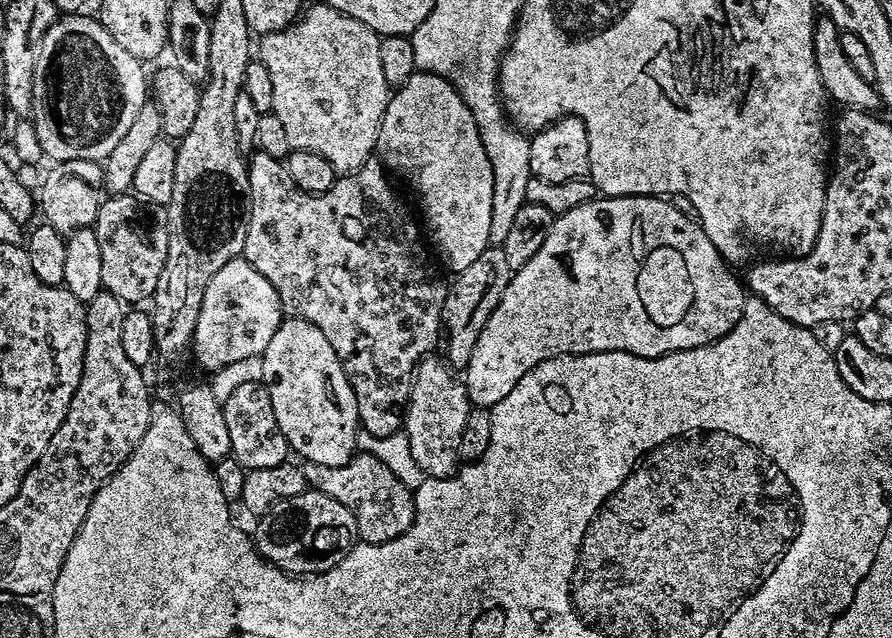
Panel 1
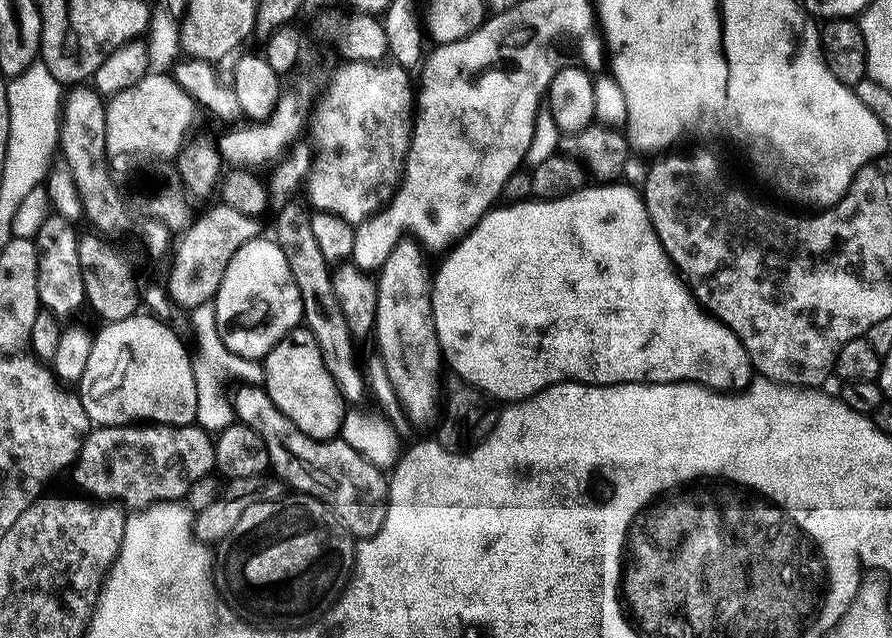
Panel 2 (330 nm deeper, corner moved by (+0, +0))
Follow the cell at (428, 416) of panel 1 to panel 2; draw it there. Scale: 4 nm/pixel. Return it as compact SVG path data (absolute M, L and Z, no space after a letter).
M406 238L390 250L386 262L378 269L378 306L374 329L374 341L380 347L378 359L385 364L399 409L416 428L430 425L435 418L437 421L440 412L438 398L442 396L442 353L432 317L430 268L428 272L420 252L421 245Z

